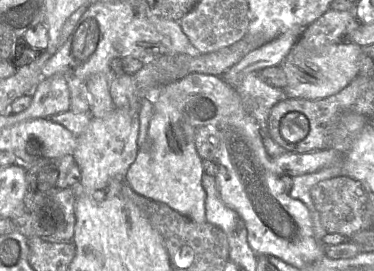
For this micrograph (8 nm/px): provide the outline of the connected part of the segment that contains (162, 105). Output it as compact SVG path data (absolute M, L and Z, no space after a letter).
M169 84L158 85L146 93L152 103L153 115L144 143L138 147L135 161L124 182L137 194L168 205L197 223L206 222L206 194L202 186L203 160L195 146L196 128L191 126L169 93Z

